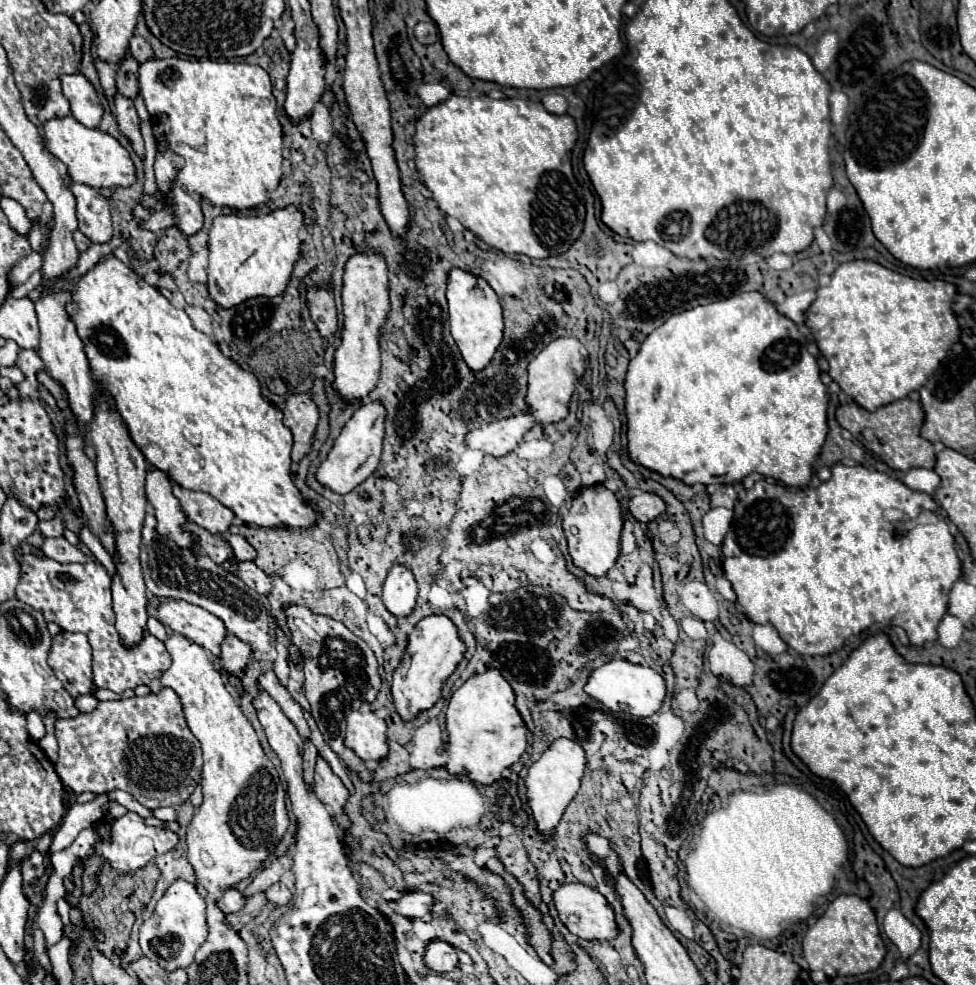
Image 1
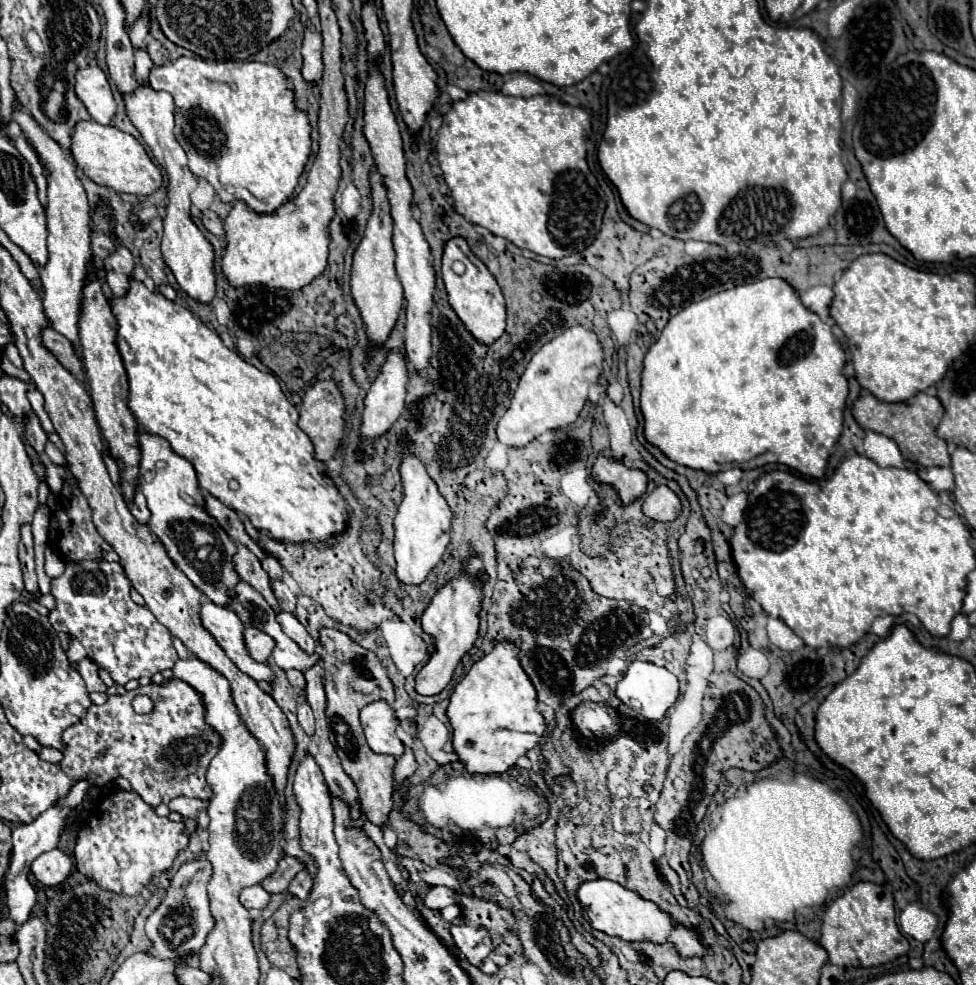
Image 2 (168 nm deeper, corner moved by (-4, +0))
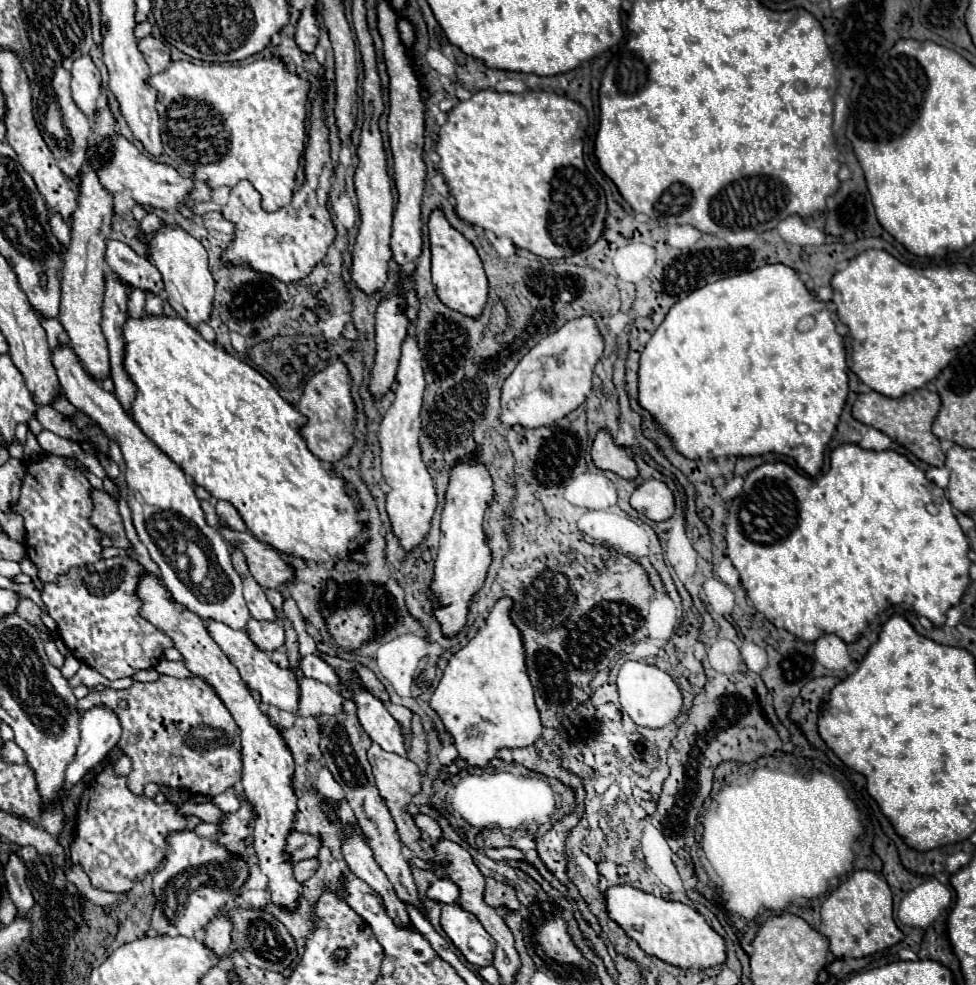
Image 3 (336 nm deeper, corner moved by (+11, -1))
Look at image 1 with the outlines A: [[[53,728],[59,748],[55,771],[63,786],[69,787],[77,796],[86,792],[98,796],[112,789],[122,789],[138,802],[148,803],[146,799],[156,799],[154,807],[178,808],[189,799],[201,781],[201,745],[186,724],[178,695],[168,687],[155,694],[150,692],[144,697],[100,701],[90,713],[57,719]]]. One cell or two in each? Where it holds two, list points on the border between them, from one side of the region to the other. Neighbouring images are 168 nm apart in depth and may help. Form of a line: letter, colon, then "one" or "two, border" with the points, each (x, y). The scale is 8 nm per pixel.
A: one

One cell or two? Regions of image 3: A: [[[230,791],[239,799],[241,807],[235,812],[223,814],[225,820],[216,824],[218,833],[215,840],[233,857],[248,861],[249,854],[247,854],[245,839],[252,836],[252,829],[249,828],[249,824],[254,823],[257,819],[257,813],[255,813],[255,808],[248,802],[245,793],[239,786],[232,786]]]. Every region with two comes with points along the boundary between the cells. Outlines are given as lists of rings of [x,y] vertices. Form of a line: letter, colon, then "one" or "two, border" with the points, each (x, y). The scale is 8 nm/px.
A: one

